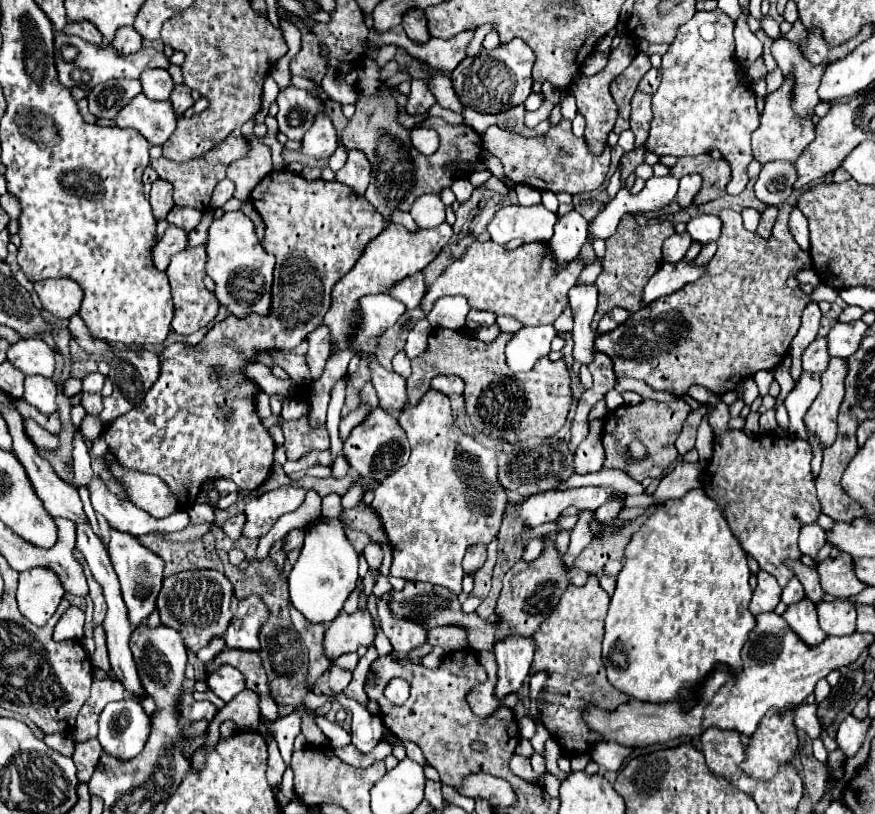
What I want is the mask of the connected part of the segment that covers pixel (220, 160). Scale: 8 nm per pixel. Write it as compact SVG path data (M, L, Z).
M231 133L223 143L215 145L211 151L207 151L207 155L201 155L199 159L191 159L187 163L177 163L177 161L167 161L165 157L159 157L159 159L153 159L151 165L159 173L159 179L165 179L165 181L169 181L173 185L173 201L175 201L175 205L205 211L211 205L211 193L213 193L215 185L221 179L225 179L227 167L233 161L247 155L249 149L251 149L251 143L245 137L235 137Z

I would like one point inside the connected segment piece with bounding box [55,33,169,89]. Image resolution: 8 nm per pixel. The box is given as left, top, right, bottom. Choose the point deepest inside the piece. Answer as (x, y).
(102, 63)

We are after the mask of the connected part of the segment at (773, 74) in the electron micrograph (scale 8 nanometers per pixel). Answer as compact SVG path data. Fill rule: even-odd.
M775 67L773 71L769 71L765 75L765 81L767 81L767 93L773 93L775 89L779 89L781 83L783 83L783 73L779 71L779 67Z

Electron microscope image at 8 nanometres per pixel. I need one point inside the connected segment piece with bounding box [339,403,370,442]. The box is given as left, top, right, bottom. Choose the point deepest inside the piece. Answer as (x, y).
(357, 416)

